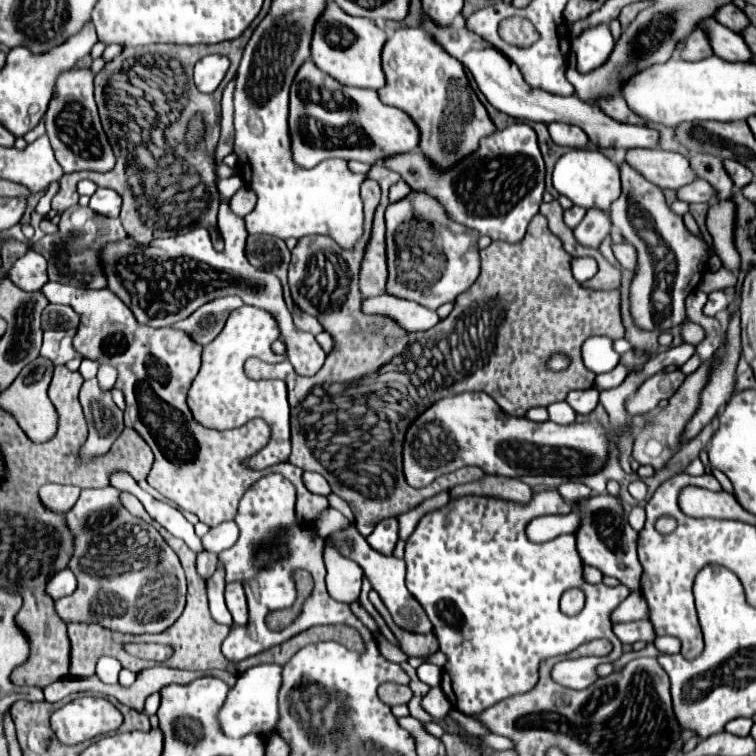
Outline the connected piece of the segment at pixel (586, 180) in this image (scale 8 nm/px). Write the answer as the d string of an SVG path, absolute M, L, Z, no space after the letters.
M570 148L562 154L554 166L552 182L554 188L568 196L576 206L584 208L602 208L608 210L610 204L620 196L620 172L616 170L616 162L604 156L600 150L586 150L586 148Z

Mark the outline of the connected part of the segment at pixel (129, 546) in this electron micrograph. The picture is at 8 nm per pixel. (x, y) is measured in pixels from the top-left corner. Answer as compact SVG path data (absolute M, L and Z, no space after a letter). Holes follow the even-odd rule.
M114 486L98 490L82 490L76 506L66 512L68 526L76 534L76 548L70 562L70 570L78 578L78 588L66 598L54 600L54 610L62 622L84 622L84 616L92 616L92 622L124 634L156 634L170 628L182 614L186 604L186 576L176 552L162 540L162 536L138 516L132 516L120 502L122 490ZM142 548L148 556L148 564L140 566ZM140 570L140 580L134 588L120 588L118 576Z

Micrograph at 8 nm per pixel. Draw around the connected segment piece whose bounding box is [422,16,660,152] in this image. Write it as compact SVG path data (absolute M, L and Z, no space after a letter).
M424 16L424 24L422 24L432 36L436 36L436 40L444 46L444 50L448 50L448 54L452 54L456 60L460 60L474 76L480 92L486 96L486 100L500 112L514 116L514 118L522 118L522 120L532 120L532 122L564 122L564 124L572 124L572 126L580 126L586 136L590 138L590 142L598 148L616 148L616 150L632 150L632 148L658 148L660 144L660 132L648 126L632 126L632 124L620 124L612 118L608 118L598 106L588 106L586 102L580 102L580 98L576 96L556 96L556 94L548 94L544 90L536 90L530 88L518 66L508 62L504 58L504 54L500 54L494 46L490 46L488 42L484 42L480 36L470 34L470 30L464 30L464 26L456 28L456 26L434 26L426 16Z

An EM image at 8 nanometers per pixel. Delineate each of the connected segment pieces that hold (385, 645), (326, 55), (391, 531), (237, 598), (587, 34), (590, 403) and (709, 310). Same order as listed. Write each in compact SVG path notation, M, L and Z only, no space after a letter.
M382 634L376 638L380 653L389 661L402 664L407 662L408 656L404 654L397 645L387 641Z
M328 2L328 10L320 16L320 22L316 24L314 30L312 60L322 72L326 72L344 86L380 90L386 84L386 76L382 72L380 62L384 42L386 42L384 30L380 30L372 20L350 16L334 2Z
M396 518L382 520L366 540L380 554L392 554L398 542L398 520Z
M242 582L227 583L224 596L226 606L234 618L234 624L244 626L248 622L248 602L244 596Z
M608 24L586 28L584 34L572 40L572 50L578 56L578 70L588 72L600 66L600 62L604 62L604 58L608 58L608 54L612 52L612 46L614 38Z
M590 388L590 390L582 390L582 392L570 392L566 396L566 402L574 408L574 412L588 414L598 404L598 390L596 388Z
M710 292L708 294L708 302L704 306L704 314L706 316L716 316L718 312L726 310L728 304L730 304L730 300L728 300L726 292Z

